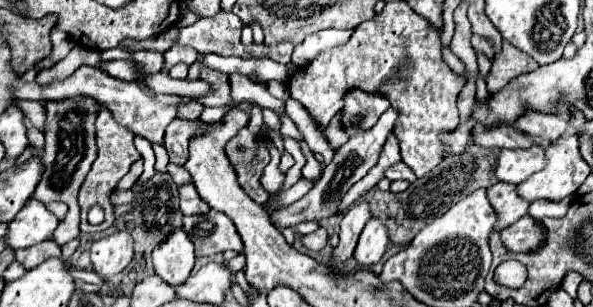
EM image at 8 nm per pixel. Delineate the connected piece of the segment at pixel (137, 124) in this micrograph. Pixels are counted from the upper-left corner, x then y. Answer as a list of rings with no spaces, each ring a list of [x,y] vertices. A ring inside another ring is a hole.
[[[82,66],[70,78],[66,78],[62,82],[52,82],[46,88],[38,86],[36,82],[30,82],[30,84],[22,84],[22,82],[18,84],[16,82],[16,98],[18,100],[40,100],[40,98],[42,100],[60,100],[60,98],[74,98],[74,96],[96,98],[96,102],[100,102],[100,106],[110,110],[110,114],[114,116],[114,120],[118,124],[128,128],[134,136],[146,138],[150,144],[162,144],[164,130],[174,120],[176,106],[180,100],[178,96],[164,96],[164,94],[148,96],[140,90],[138,84],[124,84],[124,80],[112,78],[112,76],[108,76],[102,70],[92,68],[92,66]]]

